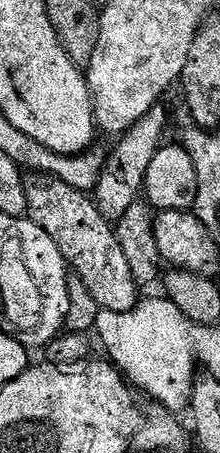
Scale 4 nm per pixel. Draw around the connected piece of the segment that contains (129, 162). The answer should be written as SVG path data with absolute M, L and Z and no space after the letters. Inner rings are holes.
M157 104L138 124L134 124L124 134L119 135L116 148L107 155L104 175L98 180L94 191L94 201L102 216L110 223L115 222L126 213L126 208L141 197L144 189L144 177L150 172L150 160L160 151L165 141L164 133L168 130L168 114L163 105ZM164 138L164 139L163 139Z

